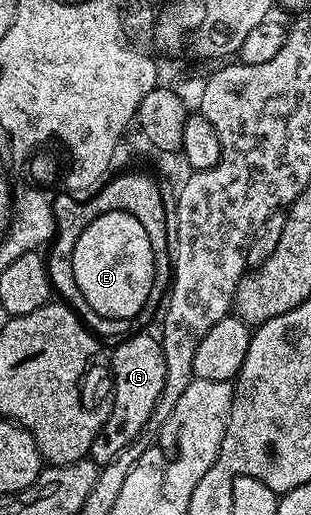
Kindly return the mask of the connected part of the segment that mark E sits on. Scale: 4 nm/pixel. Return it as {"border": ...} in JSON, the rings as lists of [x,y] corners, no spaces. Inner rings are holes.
{"border":[[[110,213],[110,217],[102,217],[102,221],[94,221],[90,229],[80,231],[78,253],[74,253],[74,273],[78,273],[78,286],[90,305],[98,309],[98,313],[108,315],[108,319],[121,319],[137,315],[150,297],[154,286],[154,256],[150,233],[143,231],[142,225],[134,221],[134,217],[122,217],[122,213]]]}

